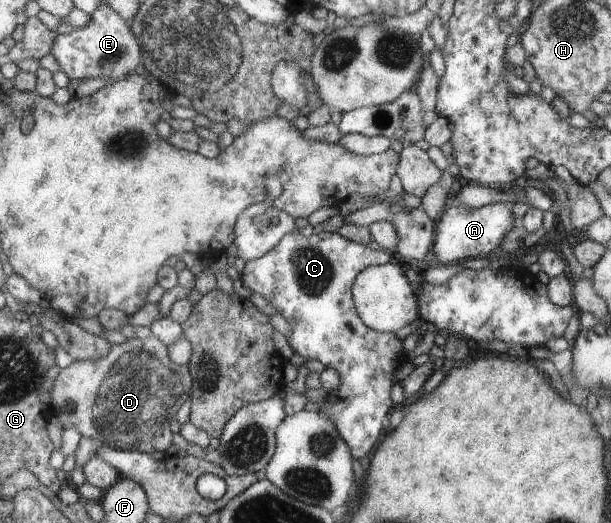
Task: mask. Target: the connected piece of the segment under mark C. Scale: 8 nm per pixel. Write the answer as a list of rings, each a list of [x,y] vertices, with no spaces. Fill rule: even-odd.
[[[309,230],[301,231],[300,233],[292,231],[291,233],[286,234],[286,236],[284,236],[284,238],[282,238],[282,240],[280,240],[272,250],[269,250],[264,254],[264,256],[257,258],[256,260],[246,261],[245,267],[240,274],[241,280],[243,280],[244,284],[250,288],[252,292],[257,292],[258,294],[265,296],[266,300],[277,309],[277,312],[280,312],[288,321],[292,327],[292,335],[288,340],[290,341],[293,351],[296,351],[296,354],[300,354],[300,356],[304,356],[307,360],[319,360],[324,364],[324,366],[335,368],[338,371],[338,374],[340,374],[341,384],[338,386],[338,390],[328,391],[326,400],[319,404],[322,406],[322,409],[318,412],[322,416],[328,417],[335,425],[337,425],[337,428],[341,431],[342,438],[349,443],[349,447],[352,449],[354,456],[357,456],[359,459],[364,457],[364,454],[366,454],[366,452],[376,444],[376,440],[378,440],[380,434],[382,434],[382,420],[386,418],[386,414],[388,414],[388,410],[390,410],[390,406],[392,406],[392,398],[390,398],[392,376],[394,376],[396,368],[400,366],[400,362],[406,360],[406,358],[402,358],[402,342],[396,338],[396,334],[379,333],[364,324],[363,320],[360,318],[360,314],[357,312],[352,295],[353,283],[356,281],[357,276],[360,275],[366,267],[369,267],[370,265],[385,265],[389,262],[388,260],[390,260],[390,252],[382,252],[382,248],[381,252],[374,252],[371,247],[368,249],[365,245],[361,245],[355,241],[350,241],[342,237],[339,233],[322,231],[321,233],[316,234],[310,233]]]

